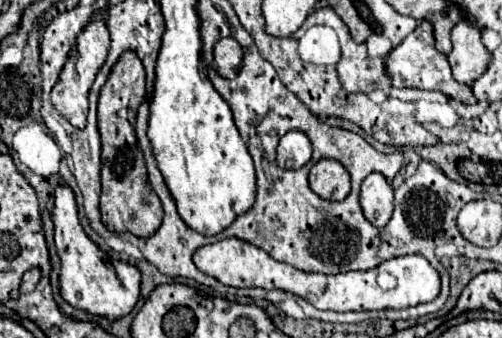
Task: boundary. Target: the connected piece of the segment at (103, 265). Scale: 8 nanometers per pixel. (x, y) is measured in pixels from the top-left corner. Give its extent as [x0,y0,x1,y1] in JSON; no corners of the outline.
[53,186,141,320]

